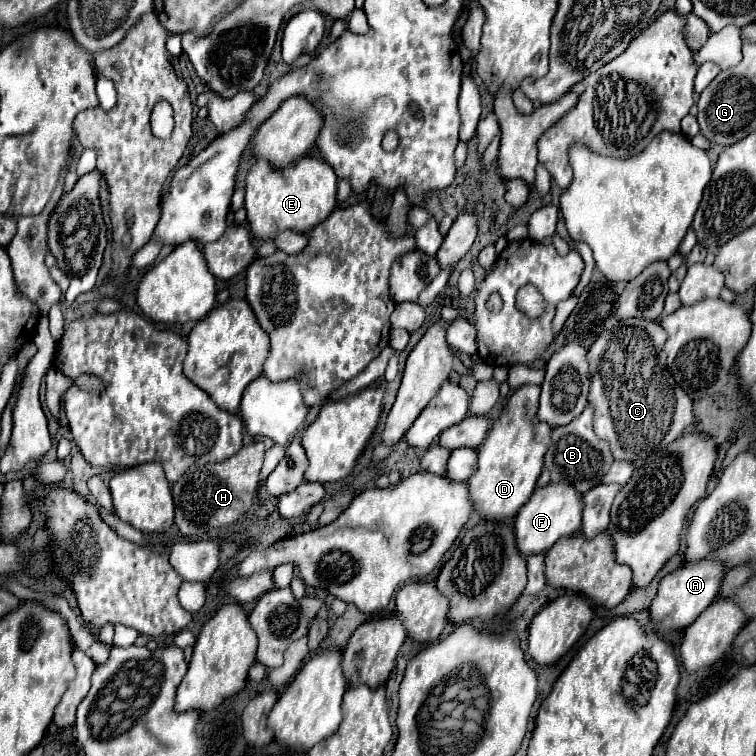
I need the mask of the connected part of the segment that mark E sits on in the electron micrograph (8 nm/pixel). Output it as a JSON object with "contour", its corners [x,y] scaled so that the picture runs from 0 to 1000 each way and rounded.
{"contour":[[[402,206],[370,225],[362,225],[347,209],[333,209],[325,233],[325,280],[333,312],[341,317],[357,317],[376,304],[410,307],[410,302],[429,294],[444,275],[444,243],[447,235],[442,222],[413,206]]]}

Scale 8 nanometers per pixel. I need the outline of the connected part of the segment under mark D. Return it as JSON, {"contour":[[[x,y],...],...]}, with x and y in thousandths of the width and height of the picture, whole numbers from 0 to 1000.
{"contour":[[[714,508],[688,511],[667,537],[661,553],[632,595],[632,622],[622,630],[622,661],[646,688],[677,685],[696,667],[717,624],[717,606],[728,590],[730,566],[709,553]]]}

